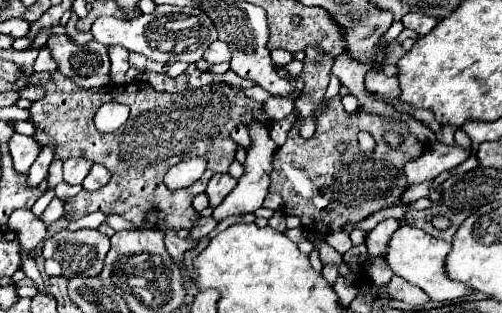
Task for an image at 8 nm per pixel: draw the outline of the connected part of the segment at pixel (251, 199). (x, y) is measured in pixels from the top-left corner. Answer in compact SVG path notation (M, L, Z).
M247 124L251 138L253 138L253 146L247 152L247 162L245 162L245 174L243 178L237 182L237 186L233 188L233 192L213 210L213 218L217 222L221 222L227 216L243 216L243 214L251 214L257 208L263 206L263 200L267 196L267 188L269 188L269 168L273 162L273 152L277 150L277 144L271 140L269 136L269 128L265 124Z

